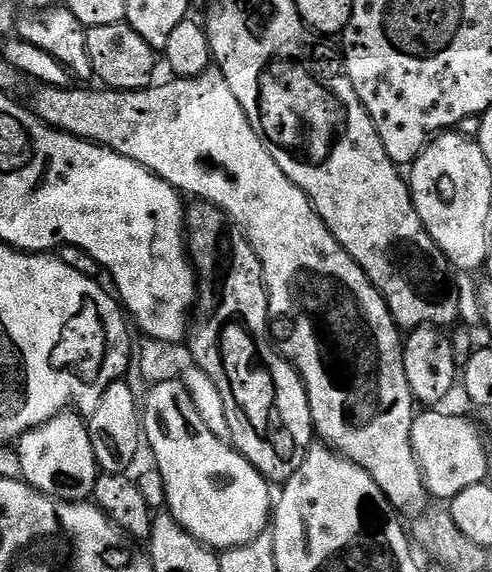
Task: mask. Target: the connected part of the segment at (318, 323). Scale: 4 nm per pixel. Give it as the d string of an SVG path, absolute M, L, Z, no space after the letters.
M212 66L193 78L185 78L184 80L175 78L170 82L172 84L163 84L160 88L148 86L133 92L120 92L118 90L94 92L93 89L87 88L91 86L72 86L69 88L39 86L36 87L36 92L31 96L29 108L38 120L42 120L50 128L56 128L59 132L68 132L79 140L88 140L90 144L100 144L102 148L113 150L117 154L145 166L154 176L160 176L165 182L172 184L176 192L186 194L188 197L190 197L189 195L195 196L191 198L202 198L206 203L214 204L219 211L227 213L228 217L238 225L243 235L251 243L251 249L255 251L263 267L263 285L267 288L267 319L271 329L271 339L274 347L281 353L282 359L293 365L303 380L309 398L309 410L313 418L316 437L326 447L332 448L340 456L352 460L354 464L366 470L373 478L373 482L377 482L377 486L381 486L385 498L389 498L389 502L400 513L406 514L406 512L411 512L414 508L419 507L422 509L428 503L426 500L429 500L429 493L411 441L413 422L417 415L417 401L414 394L411 393L409 378L405 378L404 337L401 335L399 325L391 316L390 310L387 309L383 295L375 289L373 282L365 274L365 270L361 270L361 266L357 266L355 259L339 245L337 238L333 238L333 234L317 214L317 210L312 206L309 197L297 185L289 182L289 178L285 178L281 166L277 166L277 162L273 162L269 150L261 142L261 138L255 133L253 126L249 126L249 118L245 118L245 110L241 110L241 102L237 102L237 98L233 98L233 90L229 90L229 86L223 80L221 70Z

